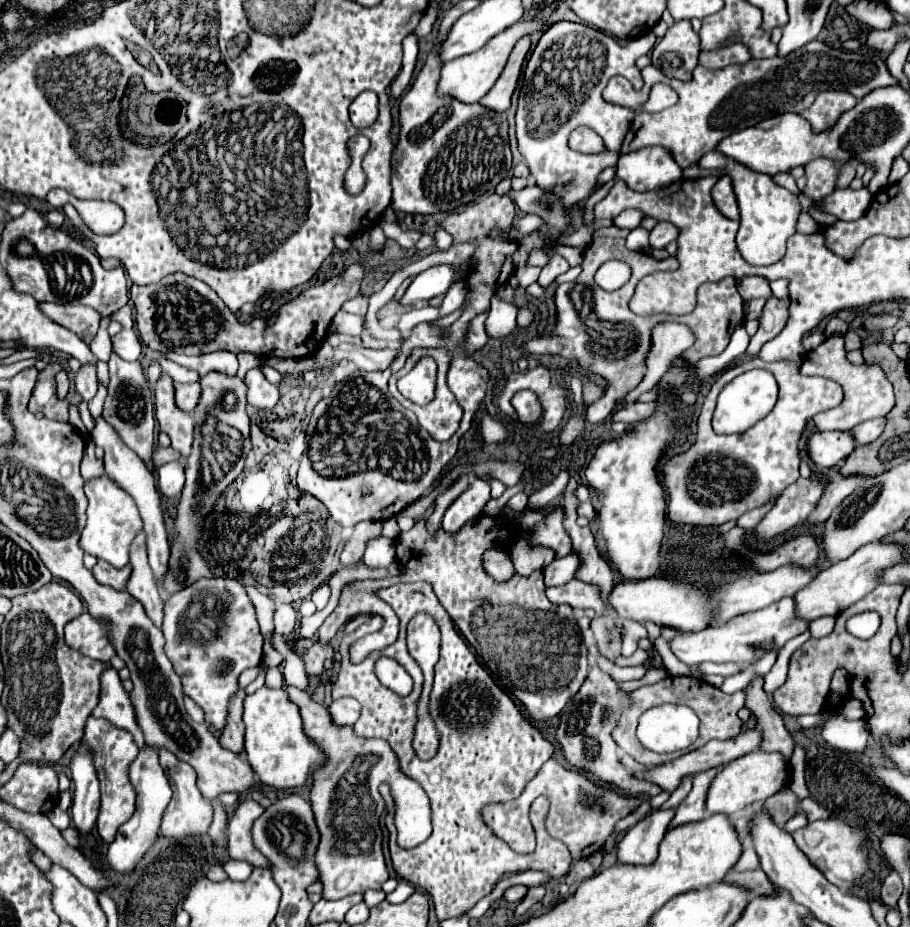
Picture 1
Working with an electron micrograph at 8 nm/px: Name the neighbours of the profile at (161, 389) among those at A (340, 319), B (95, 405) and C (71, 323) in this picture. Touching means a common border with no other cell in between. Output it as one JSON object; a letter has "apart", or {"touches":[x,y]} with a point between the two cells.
{"A":"apart","B":"apart","C":"apart"}

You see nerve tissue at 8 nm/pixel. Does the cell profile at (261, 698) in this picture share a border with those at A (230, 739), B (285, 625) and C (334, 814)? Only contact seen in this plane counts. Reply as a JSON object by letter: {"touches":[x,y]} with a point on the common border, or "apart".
{"A":{"touches":[243,722]},"B":"apart","C":{"touches":[304,732]}}

